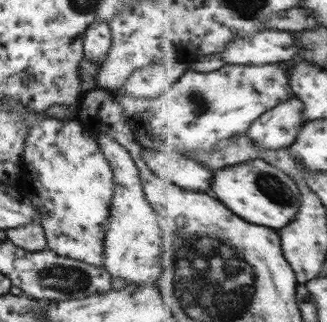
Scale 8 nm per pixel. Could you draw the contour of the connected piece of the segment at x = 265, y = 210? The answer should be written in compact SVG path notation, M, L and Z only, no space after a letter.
M255 159L233 166L227 166L217 173L213 180L213 189L223 203L227 203L237 215L255 225L265 225L281 229L297 219L302 206L302 191L286 171L281 171L275 164Z

